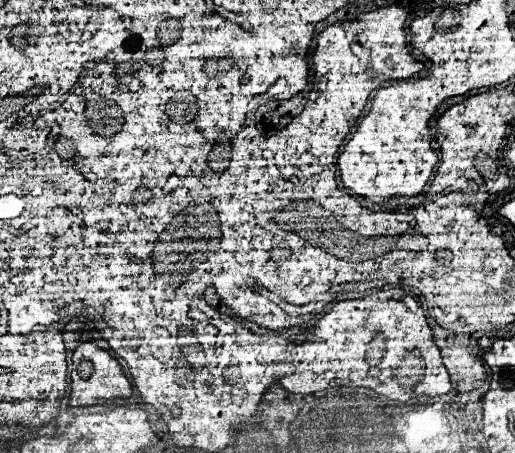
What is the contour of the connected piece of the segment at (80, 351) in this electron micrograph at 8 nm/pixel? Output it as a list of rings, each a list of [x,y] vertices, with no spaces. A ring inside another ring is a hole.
[[[81,342],[79,348],[73,352],[73,366],[71,366],[71,406],[81,408],[81,406],[95,406],[101,404],[103,400],[115,400],[115,398],[131,398],[133,396],[133,388],[127,380],[127,376],[123,374],[119,362],[107,352],[101,350],[95,342]],[[81,360],[91,360],[93,362],[93,376],[89,380],[79,378],[77,374],[77,366]]]

